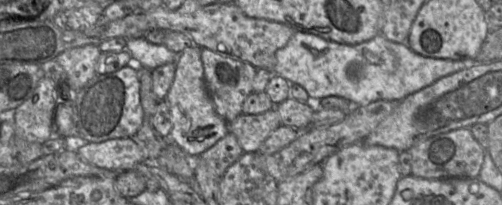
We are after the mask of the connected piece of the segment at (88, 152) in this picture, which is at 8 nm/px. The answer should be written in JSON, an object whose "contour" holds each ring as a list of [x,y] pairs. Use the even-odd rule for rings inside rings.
{"contour":[[[133,137],[89,142],[79,147],[77,153],[88,163],[118,172],[132,170],[137,164],[147,161]]]}

